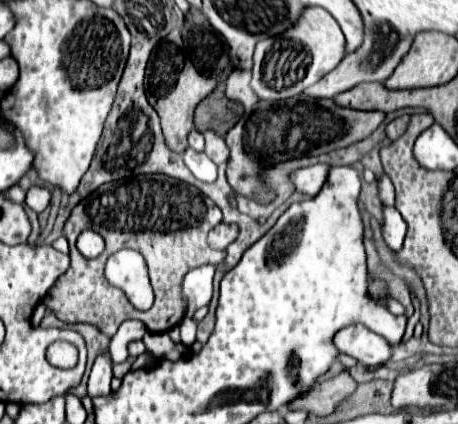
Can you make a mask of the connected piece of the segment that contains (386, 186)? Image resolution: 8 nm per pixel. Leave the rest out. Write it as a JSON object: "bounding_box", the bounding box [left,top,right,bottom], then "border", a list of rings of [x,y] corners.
{"bounding_box":[378,176,396,208],"border":[[[384,176],[384,178],[378,182],[378,188],[380,188],[380,200],[382,200],[382,204],[384,204],[384,206],[394,208],[396,198],[394,198],[394,186],[392,186],[390,178],[388,178],[388,176]]]}

